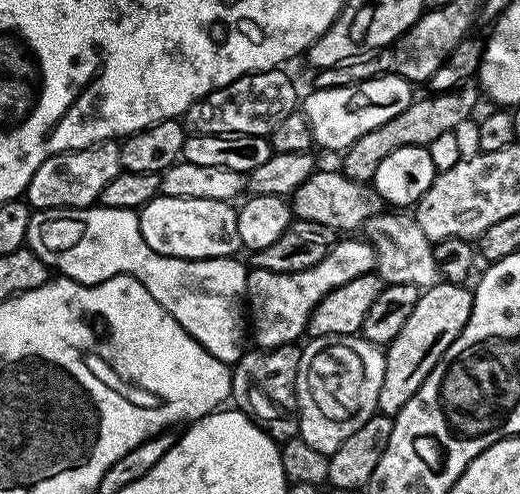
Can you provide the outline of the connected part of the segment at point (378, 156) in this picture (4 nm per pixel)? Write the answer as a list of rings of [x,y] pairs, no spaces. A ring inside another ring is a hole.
[[[464,84],[457,90],[450,90],[444,94],[428,93],[426,97],[416,97],[409,104],[409,108],[405,108],[405,112],[397,112],[393,120],[385,120],[381,128],[373,128],[373,132],[365,132],[365,136],[358,138],[342,155],[343,174],[349,176],[349,180],[370,183],[377,168],[381,168],[381,160],[385,160],[389,152],[406,146],[431,146],[433,140],[437,140],[437,136],[445,136],[445,132],[450,130],[455,131],[461,120],[476,113],[475,105],[478,104],[479,98],[481,99],[481,90],[478,85]]]

